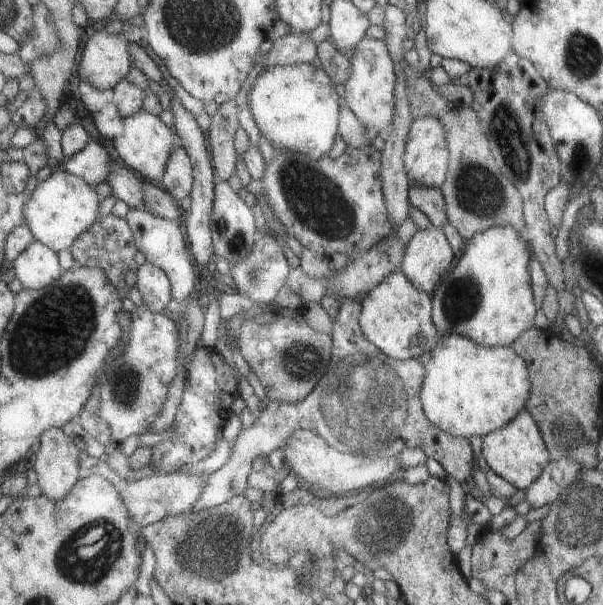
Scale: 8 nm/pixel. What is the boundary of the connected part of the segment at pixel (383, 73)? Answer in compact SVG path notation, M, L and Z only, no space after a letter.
M364 35L347 56L349 71L343 82L345 105L366 129L372 130L376 135L384 135L394 115L394 87L397 77L389 50L382 40Z

